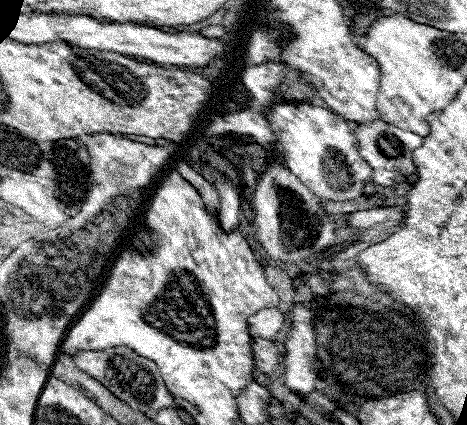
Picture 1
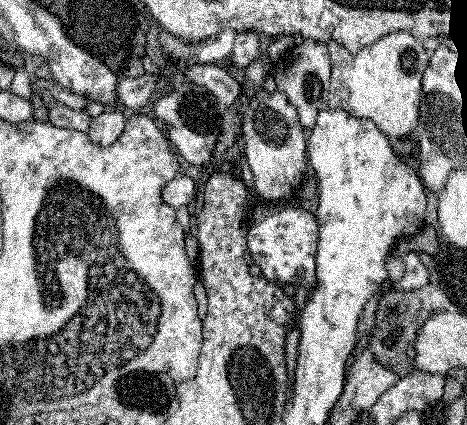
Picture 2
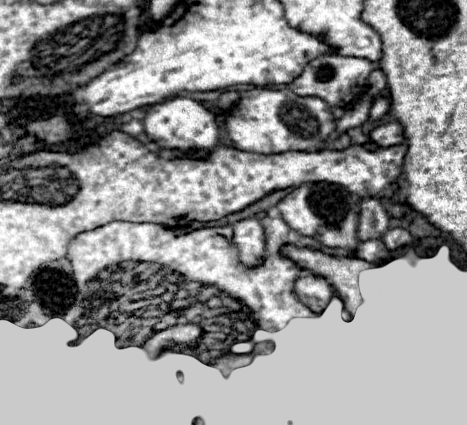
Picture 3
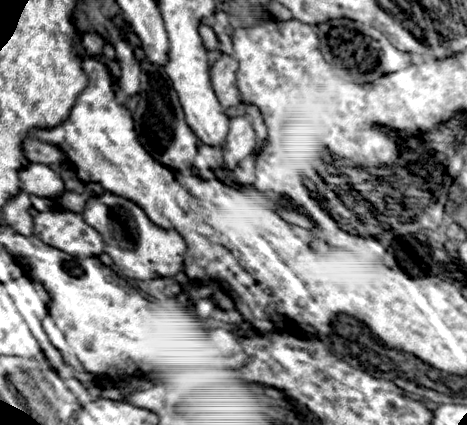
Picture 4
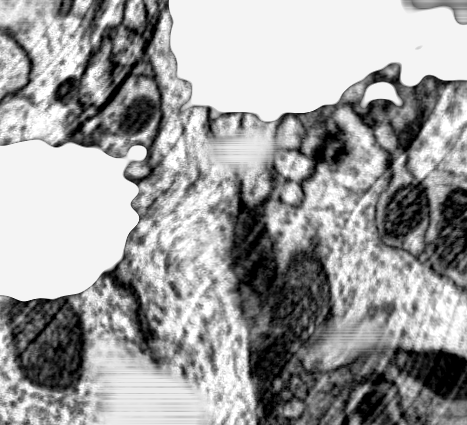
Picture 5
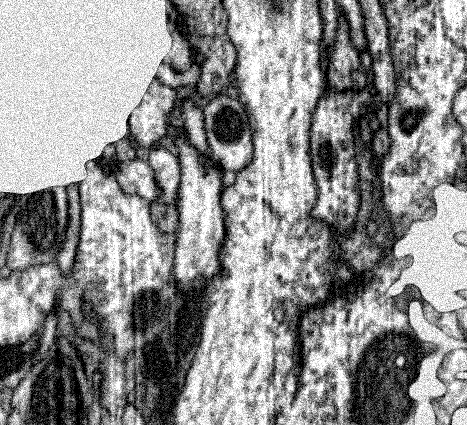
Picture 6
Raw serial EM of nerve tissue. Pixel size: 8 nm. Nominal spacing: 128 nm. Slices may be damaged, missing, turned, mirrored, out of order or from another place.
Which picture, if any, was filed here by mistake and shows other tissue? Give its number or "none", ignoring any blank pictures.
none

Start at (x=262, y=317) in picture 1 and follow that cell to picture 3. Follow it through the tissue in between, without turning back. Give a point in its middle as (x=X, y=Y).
(x=311, y=291)

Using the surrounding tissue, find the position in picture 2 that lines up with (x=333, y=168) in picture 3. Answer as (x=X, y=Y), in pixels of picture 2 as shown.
(x=224, y=100)

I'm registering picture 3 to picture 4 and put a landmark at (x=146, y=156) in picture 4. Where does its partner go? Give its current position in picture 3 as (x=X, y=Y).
(x=319, y=184)

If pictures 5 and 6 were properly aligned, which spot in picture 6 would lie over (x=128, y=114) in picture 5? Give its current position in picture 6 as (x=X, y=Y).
(x=335, y=151)

